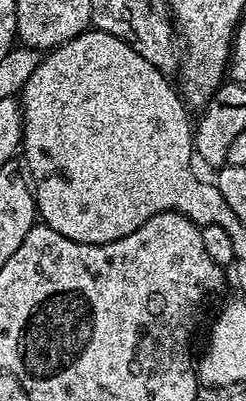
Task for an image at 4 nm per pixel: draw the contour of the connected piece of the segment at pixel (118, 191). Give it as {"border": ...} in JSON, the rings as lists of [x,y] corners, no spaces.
{"border":[[[89,28],[74,39],[68,40],[61,46],[50,50],[41,59],[39,66],[32,76],[29,76],[20,91],[20,101],[22,103],[22,144],[20,147],[21,157],[26,157],[25,173],[34,192],[34,205],[36,214],[45,225],[60,232],[68,240],[76,240],[84,244],[104,244],[112,240],[120,240],[140,224],[144,224],[152,216],[160,212],[174,210],[177,214],[183,214],[192,219],[198,226],[210,226],[220,224],[230,216],[230,210],[226,209],[224,196],[217,188],[210,190],[186,190],[186,185],[190,182],[190,161],[195,161],[194,152],[194,132],[192,120],[186,115],[188,111],[187,103],[177,89],[170,87],[170,82],[166,79],[167,75],[159,70],[157,66],[148,64],[136,48],[132,48],[124,40],[112,36],[108,32],[97,28]]]}

